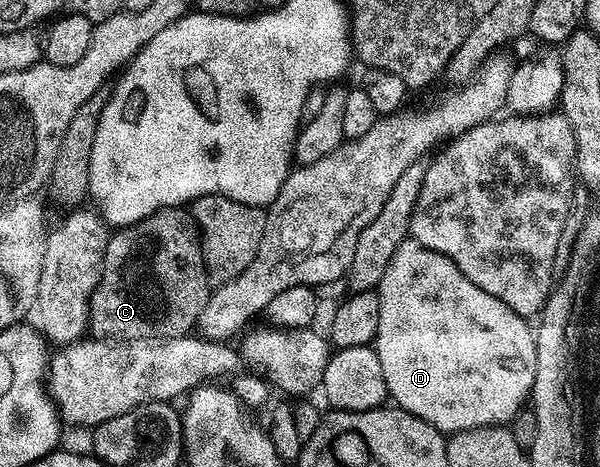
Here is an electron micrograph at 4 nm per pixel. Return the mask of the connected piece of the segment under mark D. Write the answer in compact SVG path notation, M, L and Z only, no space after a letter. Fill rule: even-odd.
M412 237L405 240L403 245L391 257L391 265L387 265L387 273L383 273L383 281L375 289L379 303L378 331L375 338L375 350L379 357L379 365L383 365L383 377L385 378L385 390L388 398L396 406L402 407L405 411L410 411L415 417L427 421L431 426L437 428L442 433L452 433L455 431L466 431L472 427L492 427L494 425L505 425L518 418L521 406L526 406L533 390L535 381L535 331L527 324L526 316L515 313L499 297L491 297L491 293L483 293L479 285L467 281L463 273L459 273L450 259L443 257L443 253L435 253L423 245L419 245Z

